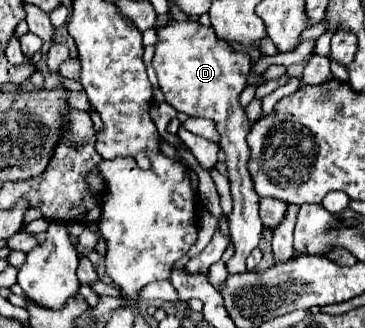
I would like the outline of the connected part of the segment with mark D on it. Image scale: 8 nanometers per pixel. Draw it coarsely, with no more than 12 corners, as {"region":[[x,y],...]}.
{"region":[[198,21],[158,27],[166,103],[218,123],[234,199],[230,275],[258,247],[238,103],[252,59]]}

